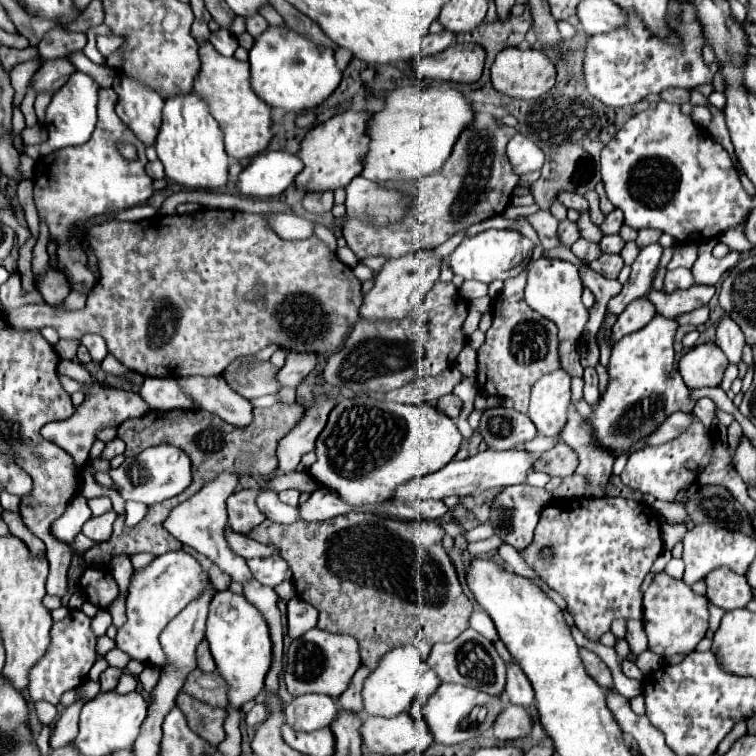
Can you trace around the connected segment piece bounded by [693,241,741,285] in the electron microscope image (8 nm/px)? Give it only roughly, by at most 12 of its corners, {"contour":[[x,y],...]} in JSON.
{"contour":[[715,241],[699,247],[693,265],[695,283],[715,285],[723,273],[739,263],[741,253],[711,255]]}

